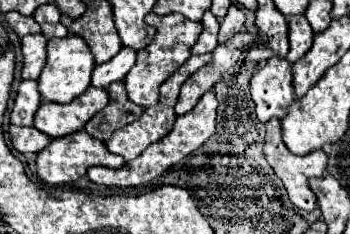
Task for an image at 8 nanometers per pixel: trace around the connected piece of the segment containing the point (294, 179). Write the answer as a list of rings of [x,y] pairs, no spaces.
[[[277,118],[265,122],[265,128],[267,128],[267,134],[265,134],[265,158],[269,162],[269,166],[275,170],[275,174],[281,178],[285,190],[287,190],[287,196],[289,200],[293,202],[293,206],[297,210],[315,210],[317,208],[317,200],[315,200],[315,194],[313,190],[309,188],[307,184],[307,178],[311,176],[323,176],[325,170],[327,170],[327,154],[323,150],[317,150],[317,152],[309,152],[309,156],[297,156],[297,154],[291,154],[287,150],[287,146],[283,144],[281,140],[281,124]]]

